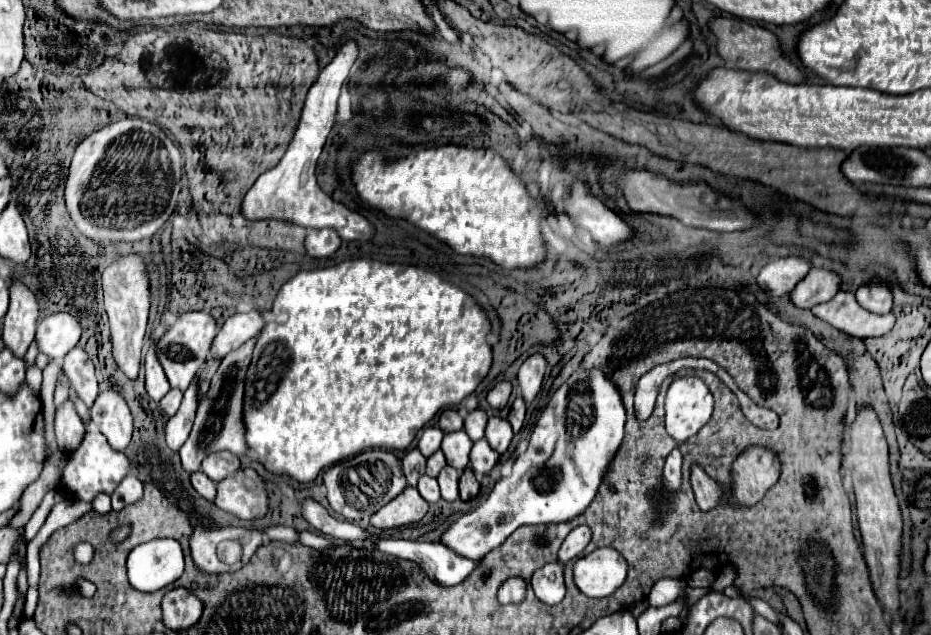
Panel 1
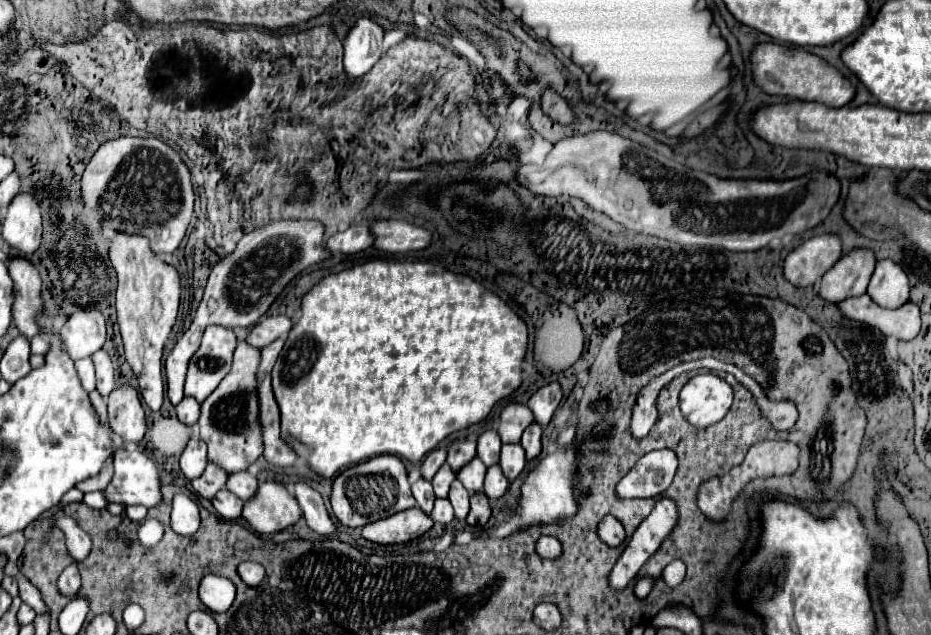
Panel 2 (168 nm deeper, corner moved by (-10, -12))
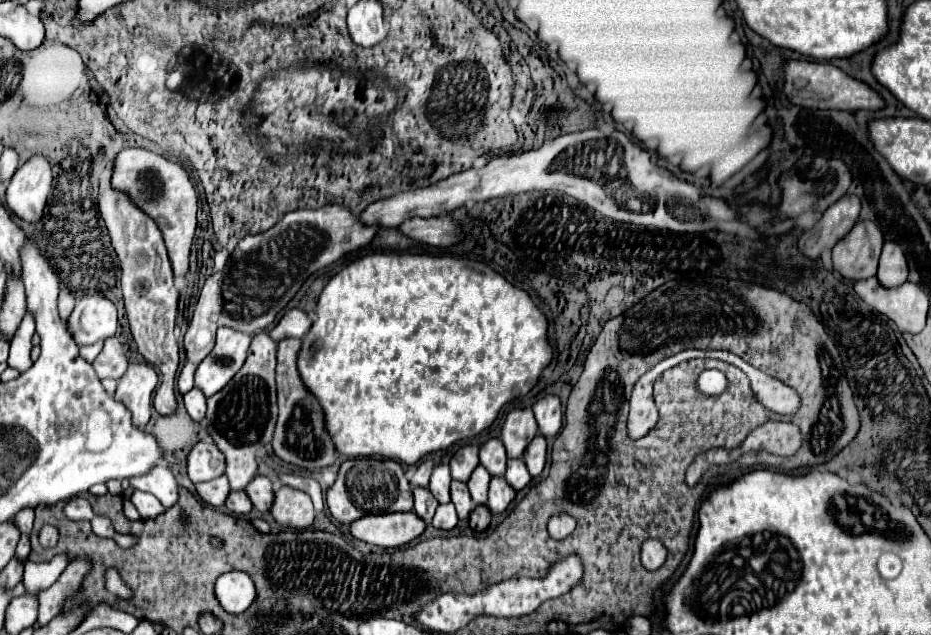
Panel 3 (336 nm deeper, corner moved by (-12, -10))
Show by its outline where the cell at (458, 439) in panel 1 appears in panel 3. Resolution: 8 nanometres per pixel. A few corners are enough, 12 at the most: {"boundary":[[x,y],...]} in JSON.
{"boundary":[[483,465],[475,467],[467,485],[477,505],[487,503],[491,475]]}

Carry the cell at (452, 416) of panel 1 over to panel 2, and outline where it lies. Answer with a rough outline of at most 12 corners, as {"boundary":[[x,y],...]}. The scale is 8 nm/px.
{"boundary":[[455,441],[447,463],[453,473],[475,457],[473,441]]}

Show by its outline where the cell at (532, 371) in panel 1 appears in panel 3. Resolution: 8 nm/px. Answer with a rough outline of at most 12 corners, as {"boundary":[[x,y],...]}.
{"boundary":[[547,395],[533,405],[539,433],[561,429],[561,399]]}

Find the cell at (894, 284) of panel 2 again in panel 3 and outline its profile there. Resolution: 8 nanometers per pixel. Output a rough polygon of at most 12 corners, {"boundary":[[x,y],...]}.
{"boundary":[[885,241],[877,279],[885,289],[907,281],[907,259]]}

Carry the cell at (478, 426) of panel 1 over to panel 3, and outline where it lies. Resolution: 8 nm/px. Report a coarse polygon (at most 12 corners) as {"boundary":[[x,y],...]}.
{"boundary":[[497,437],[481,447],[479,459],[491,475],[505,473],[507,455]]}

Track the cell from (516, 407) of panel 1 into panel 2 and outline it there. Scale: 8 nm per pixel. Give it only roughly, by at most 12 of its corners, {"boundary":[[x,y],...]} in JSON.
{"boundary":[[531,423],[525,429],[521,447],[527,461],[541,453],[541,425]]}

